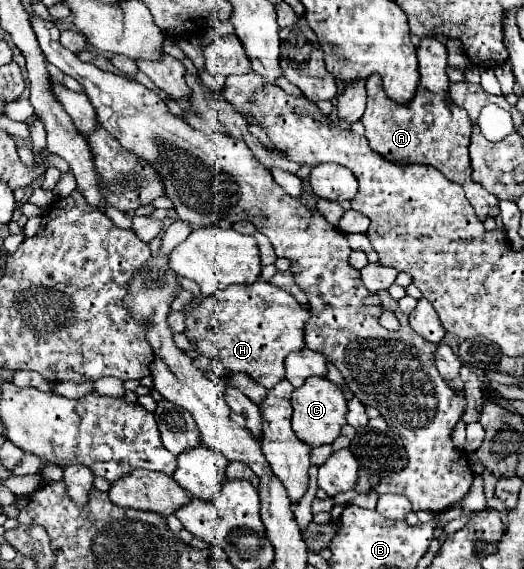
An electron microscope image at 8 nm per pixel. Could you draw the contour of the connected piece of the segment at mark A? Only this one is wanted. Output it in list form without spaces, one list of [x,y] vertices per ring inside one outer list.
[[[433,37],[421,39],[417,47],[419,55],[419,73],[421,81],[417,87],[417,93],[413,101],[407,105],[397,105],[391,99],[387,99],[381,77],[371,75],[365,81],[367,89],[367,109],[361,117],[361,123],[365,125],[365,137],[369,141],[369,147],[373,151],[379,151],[383,157],[391,159],[391,163],[397,165],[431,165],[437,171],[441,171],[449,181],[459,183],[465,189],[467,199],[471,201],[475,215],[485,221],[487,217],[499,217],[499,199],[495,199],[491,193],[487,193],[481,185],[477,185],[471,179],[471,163],[469,163],[469,135],[471,135],[471,121],[467,111],[461,107],[449,103],[447,99],[447,49],[441,41]]]

